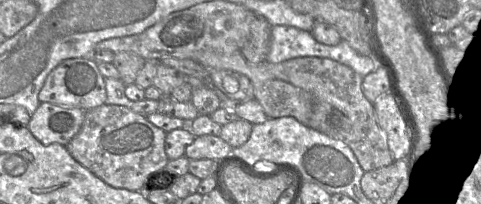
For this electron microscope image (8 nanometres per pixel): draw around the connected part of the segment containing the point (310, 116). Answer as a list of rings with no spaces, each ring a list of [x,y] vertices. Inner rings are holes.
[[[214,50],[197,52],[195,61],[206,69],[231,70],[245,75],[253,86],[255,99],[260,103],[268,118],[293,117],[306,127],[342,141],[353,151],[365,172],[388,166],[394,161],[385,135],[377,123],[373,104],[362,92],[363,77],[351,68],[334,60],[320,57],[294,58],[277,64],[268,61],[252,64],[243,57],[241,52],[219,53]]]

